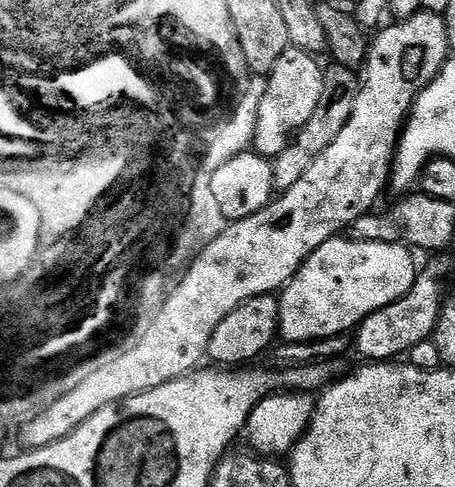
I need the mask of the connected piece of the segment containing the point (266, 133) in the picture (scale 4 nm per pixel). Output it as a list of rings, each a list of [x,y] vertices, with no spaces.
[[[289,47],[272,72],[267,74],[268,86],[258,108],[257,129],[252,140],[255,152],[262,157],[274,159],[278,156],[300,132],[306,119],[314,115],[314,107],[318,107],[324,86],[324,69],[316,61],[319,60],[313,54]]]

